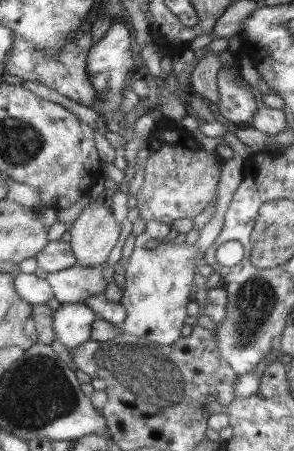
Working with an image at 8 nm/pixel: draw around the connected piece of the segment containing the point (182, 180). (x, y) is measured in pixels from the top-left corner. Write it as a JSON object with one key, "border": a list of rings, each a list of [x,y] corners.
{"border":[[[161,119],[147,137],[148,157],[145,172],[136,198],[139,218],[144,222],[156,220],[168,227],[174,219],[196,217],[210,201],[215,203],[215,191],[224,160],[206,153],[194,141],[190,132],[174,127]]]}

